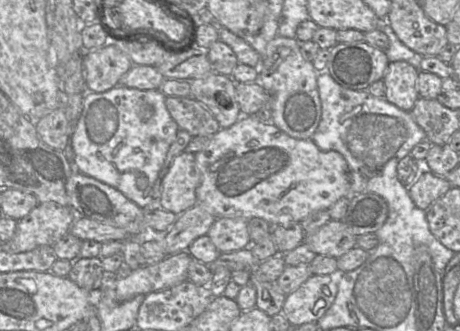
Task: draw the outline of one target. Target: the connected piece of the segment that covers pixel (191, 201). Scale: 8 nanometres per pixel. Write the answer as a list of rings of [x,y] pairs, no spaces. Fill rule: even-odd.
[[[182,152],[174,159],[162,181],[160,207],[179,216],[197,203],[196,190],[199,183],[200,173],[195,154]]]

